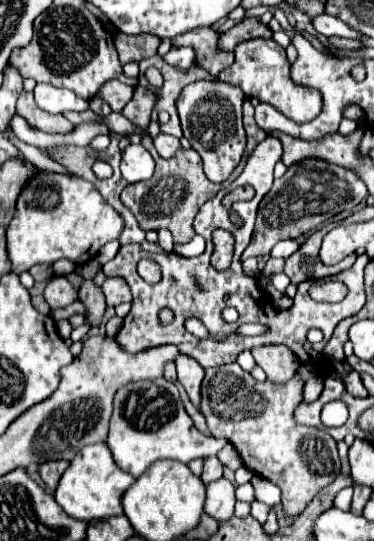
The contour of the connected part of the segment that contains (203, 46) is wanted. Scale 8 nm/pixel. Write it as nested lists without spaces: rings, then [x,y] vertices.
[[[197,28],[181,38],[173,38],[175,46],[191,46],[195,50],[195,66],[205,68],[209,74],[219,76],[221,70],[233,64],[235,54],[219,48],[221,32],[213,28]]]

